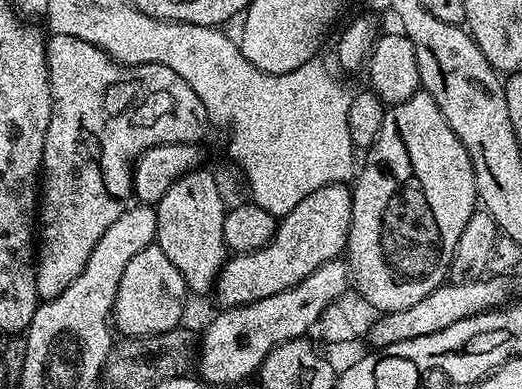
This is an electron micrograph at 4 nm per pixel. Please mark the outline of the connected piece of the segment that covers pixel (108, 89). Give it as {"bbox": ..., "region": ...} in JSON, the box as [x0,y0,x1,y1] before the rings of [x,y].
{"bbox":[35,34,209,301],"region":[[[69,34],[48,35],[45,40],[47,46],[47,69],[49,70],[49,86],[51,87],[51,117],[49,130],[45,130],[45,146],[43,147],[43,166],[41,169],[41,235],[37,240],[37,263],[35,266],[35,281],[40,301],[52,300],[85,270],[85,262],[89,262],[89,254],[93,254],[93,246],[97,246],[97,238],[121,218],[133,196],[133,165],[139,156],[145,154],[153,146],[162,144],[199,144],[202,136],[209,129],[207,111],[197,98],[193,86],[181,78],[181,74],[169,70],[164,64],[121,64],[109,55],[103,48],[93,46],[89,42],[77,39]]]}

